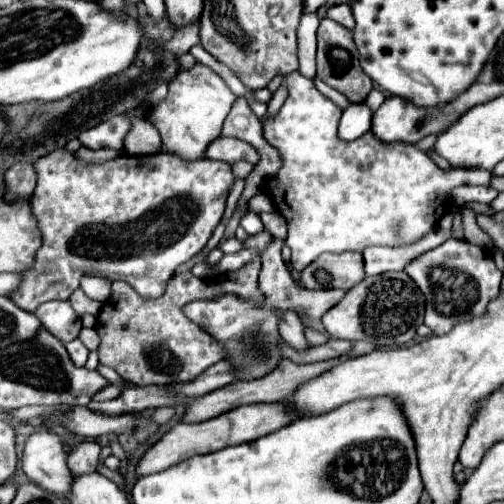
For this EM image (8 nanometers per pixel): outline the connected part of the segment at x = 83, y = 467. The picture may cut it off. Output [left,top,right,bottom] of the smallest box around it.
[66,441,100,473]

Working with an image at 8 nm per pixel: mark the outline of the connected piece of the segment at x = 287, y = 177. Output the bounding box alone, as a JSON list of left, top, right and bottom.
[262,71,490,271]

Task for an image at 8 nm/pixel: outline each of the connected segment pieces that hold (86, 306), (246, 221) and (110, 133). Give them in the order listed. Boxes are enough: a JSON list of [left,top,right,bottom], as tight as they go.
[[68,289,102,317],[240,213,264,235],[80,115,130,149]]

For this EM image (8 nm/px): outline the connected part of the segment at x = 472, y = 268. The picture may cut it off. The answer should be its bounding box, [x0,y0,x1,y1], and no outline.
[404,239,502,335]

